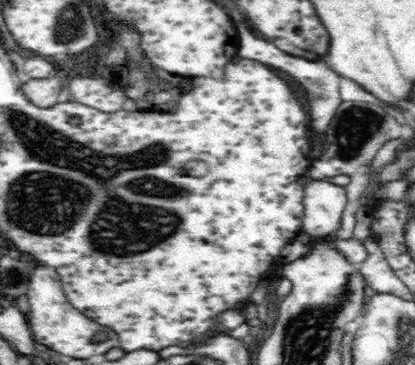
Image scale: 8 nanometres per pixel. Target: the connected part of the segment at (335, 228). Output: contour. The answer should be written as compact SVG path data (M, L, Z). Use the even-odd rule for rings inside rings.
M312 180L304 190L304 232L311 240L334 239L341 227L346 189L332 182Z

